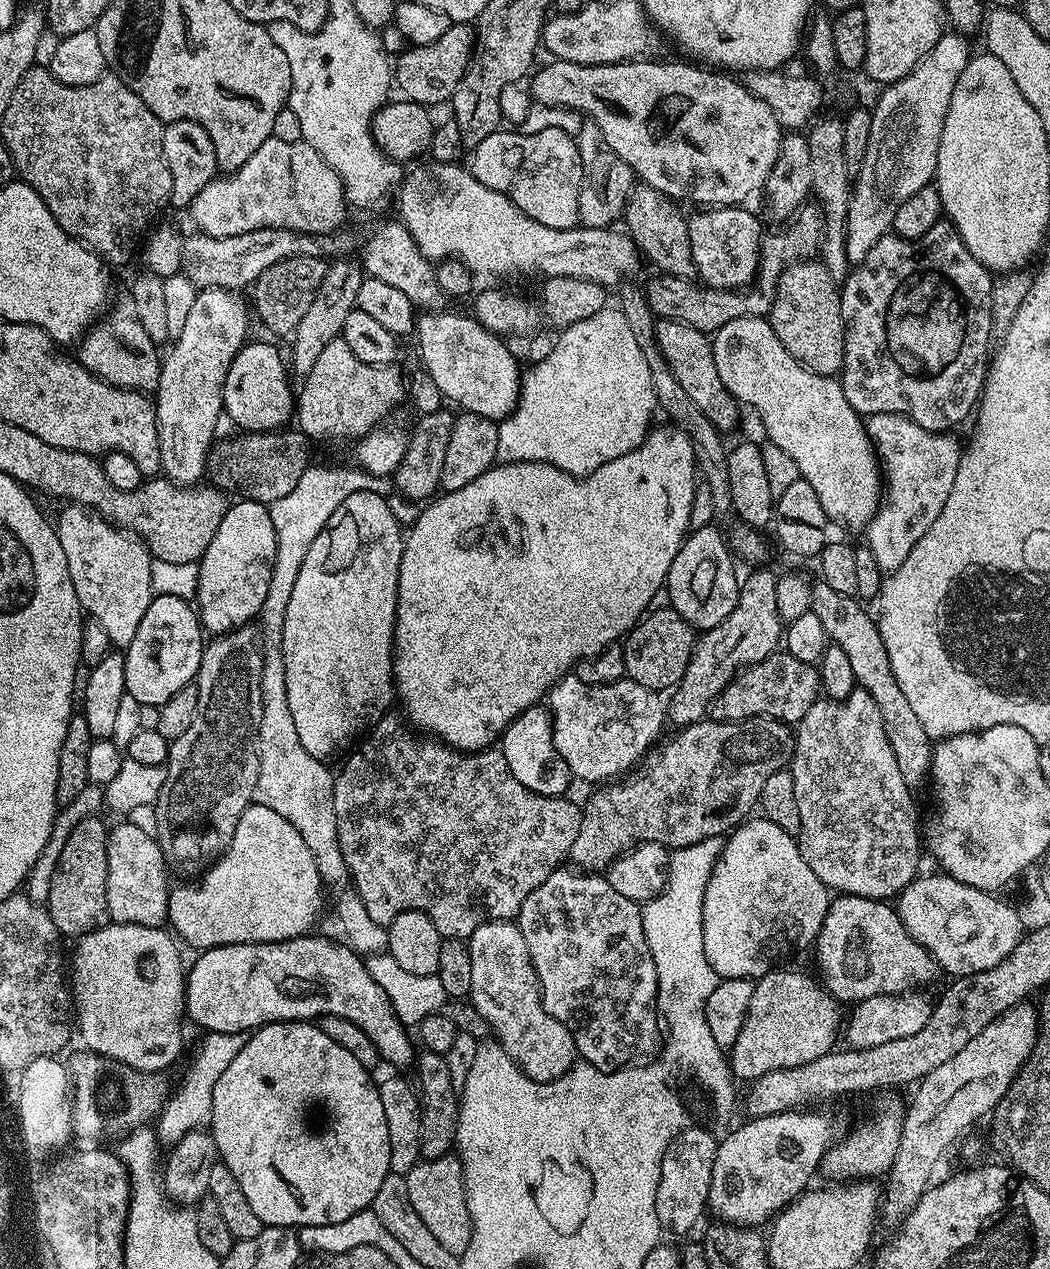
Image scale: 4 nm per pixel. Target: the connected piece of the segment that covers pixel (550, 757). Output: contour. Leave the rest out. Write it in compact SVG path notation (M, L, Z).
M543 703L518 714L500 737L498 747L506 758L506 766L510 766L510 774L514 774L514 778L518 778L518 782L522 782L526 790L534 790L534 794L543 796L564 796L567 793L570 773L554 746L552 715Z

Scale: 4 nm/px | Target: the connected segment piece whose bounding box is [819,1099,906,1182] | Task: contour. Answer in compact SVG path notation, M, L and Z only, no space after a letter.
M884 1100L869 1120L864 1120L852 1133L844 1134L828 1149L820 1162L819 1171L825 1172L832 1182L860 1182L865 1178L883 1177L892 1169L894 1154L902 1138L902 1122L906 1104L900 1100Z

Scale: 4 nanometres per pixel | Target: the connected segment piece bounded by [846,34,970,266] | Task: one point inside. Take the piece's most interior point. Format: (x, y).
(906, 126)

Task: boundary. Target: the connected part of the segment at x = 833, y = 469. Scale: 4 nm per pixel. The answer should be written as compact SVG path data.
M763 316L734 318L734 322L726 322L726 326L715 332L711 342L714 366L718 366L722 386L726 386L728 393L741 405L749 404L760 415L760 424L768 435L765 437L774 446L782 446L782 450L798 462L800 479L814 486L814 494L818 494L818 502L822 504L829 521L844 528L867 529L872 516L880 509L882 499L880 462L876 458L872 439L868 437L865 421L860 413L852 409L850 402L846 402L839 379L811 372L799 364L788 353L786 346L778 342L771 324Z

